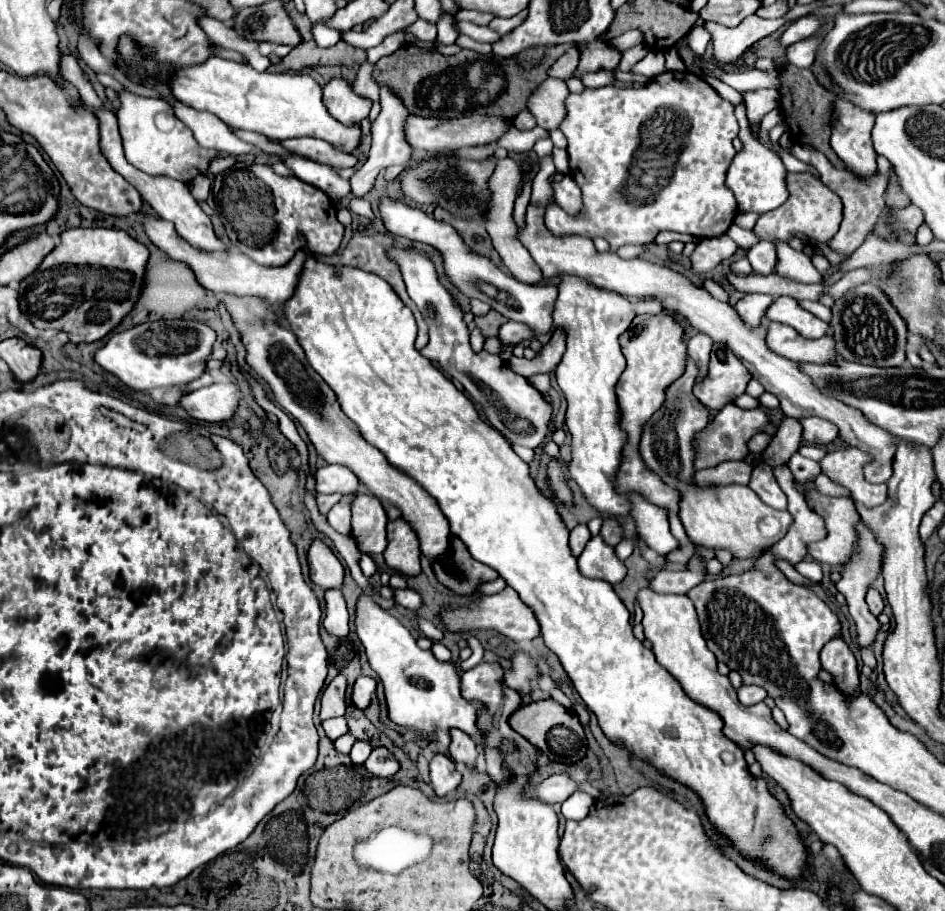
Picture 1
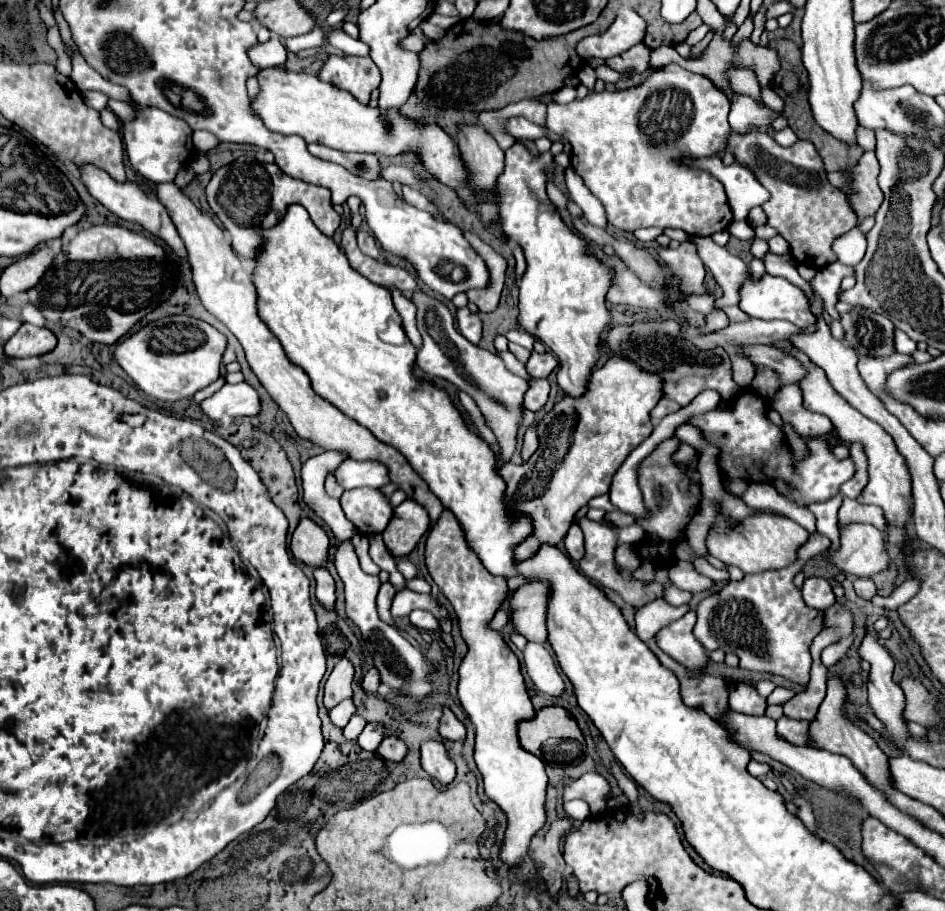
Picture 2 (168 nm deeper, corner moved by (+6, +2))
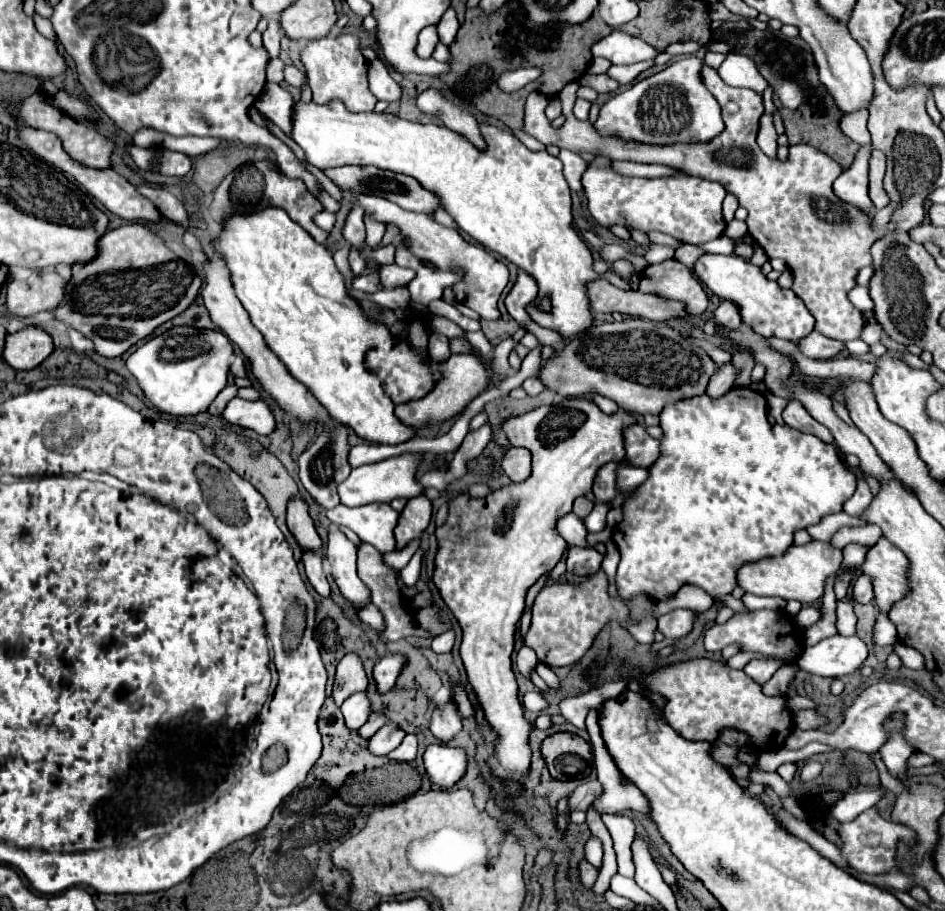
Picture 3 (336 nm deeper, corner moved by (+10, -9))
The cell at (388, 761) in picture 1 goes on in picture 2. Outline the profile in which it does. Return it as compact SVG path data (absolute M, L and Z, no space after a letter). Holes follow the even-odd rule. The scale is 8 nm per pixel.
M387 736L379 748L377 748L377 754L387 760L387 762L401 762L407 754L407 746L397 738L397 736Z

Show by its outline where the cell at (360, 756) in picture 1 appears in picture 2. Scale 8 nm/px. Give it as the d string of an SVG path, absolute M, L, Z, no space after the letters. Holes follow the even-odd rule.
M367 724L363 728L363 732L359 734L359 738L357 738L357 744L363 750L367 750L367 752L375 752L381 740L383 740L383 726L379 726L379 724Z

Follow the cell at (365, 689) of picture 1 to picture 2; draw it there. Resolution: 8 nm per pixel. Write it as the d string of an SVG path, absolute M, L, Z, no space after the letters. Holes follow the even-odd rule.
M371 668L367 674L365 674L365 678L363 678L363 682L361 682L361 688L365 688L365 692L377 692L377 686L379 686L379 672L375 670L375 668Z

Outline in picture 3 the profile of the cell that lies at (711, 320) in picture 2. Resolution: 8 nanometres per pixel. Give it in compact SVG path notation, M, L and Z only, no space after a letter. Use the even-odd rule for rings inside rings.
M723 301L719 307L717 307L717 311L715 311L715 315L713 315L721 325L725 325L725 327L731 327L731 329L739 329L743 323L741 323L741 315L737 315L737 307L733 307L733 303L729 303L729 301Z

